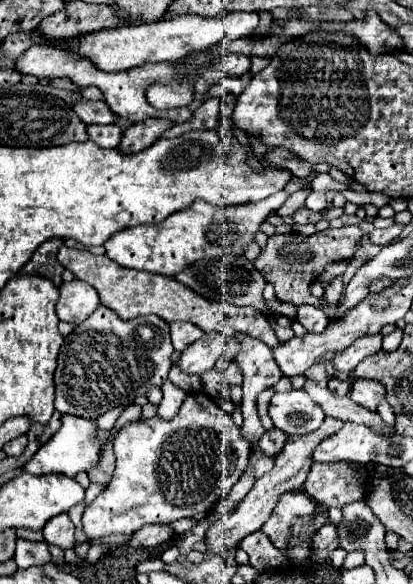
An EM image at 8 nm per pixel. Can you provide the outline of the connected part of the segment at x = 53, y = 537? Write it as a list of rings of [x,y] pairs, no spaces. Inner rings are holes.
[[[60,513],[56,517],[52,517],[48,521],[48,525],[44,525],[44,541],[58,545],[62,549],[70,549],[74,547],[74,523],[70,521],[68,513]]]

